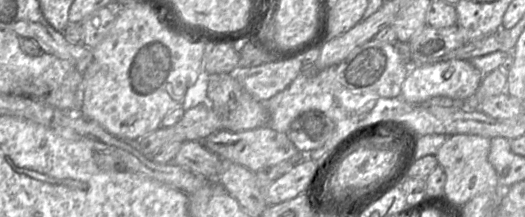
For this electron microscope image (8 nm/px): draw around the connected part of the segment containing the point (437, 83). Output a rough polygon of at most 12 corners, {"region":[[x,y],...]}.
{"region":[[468,60],[413,64],[401,97],[465,100],[483,76]]}

